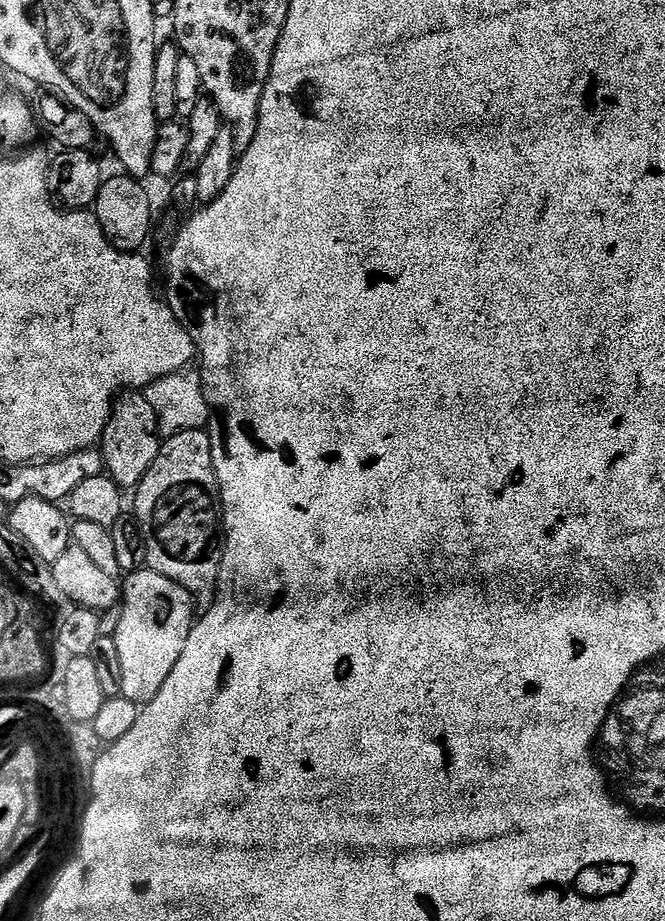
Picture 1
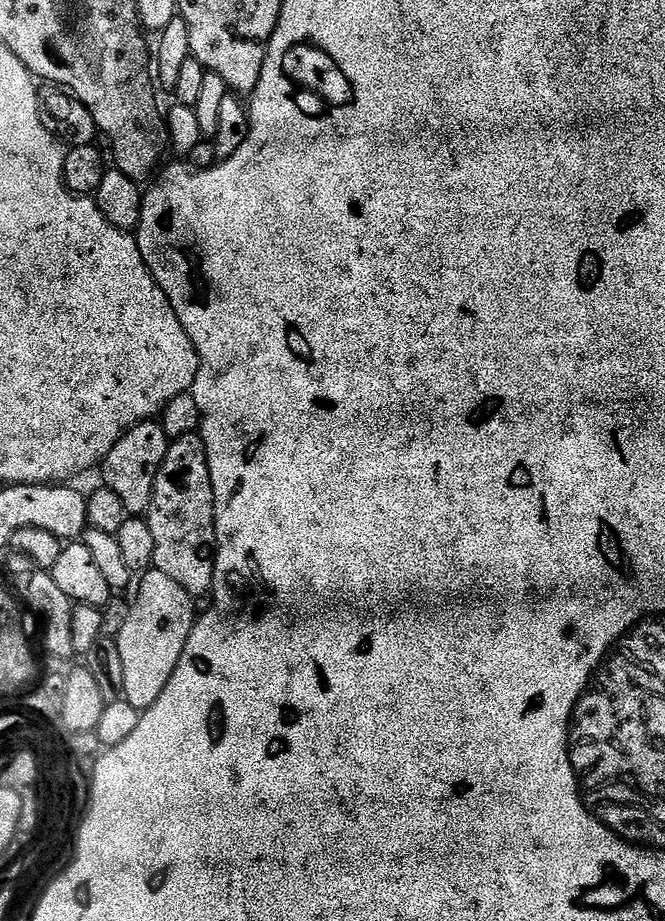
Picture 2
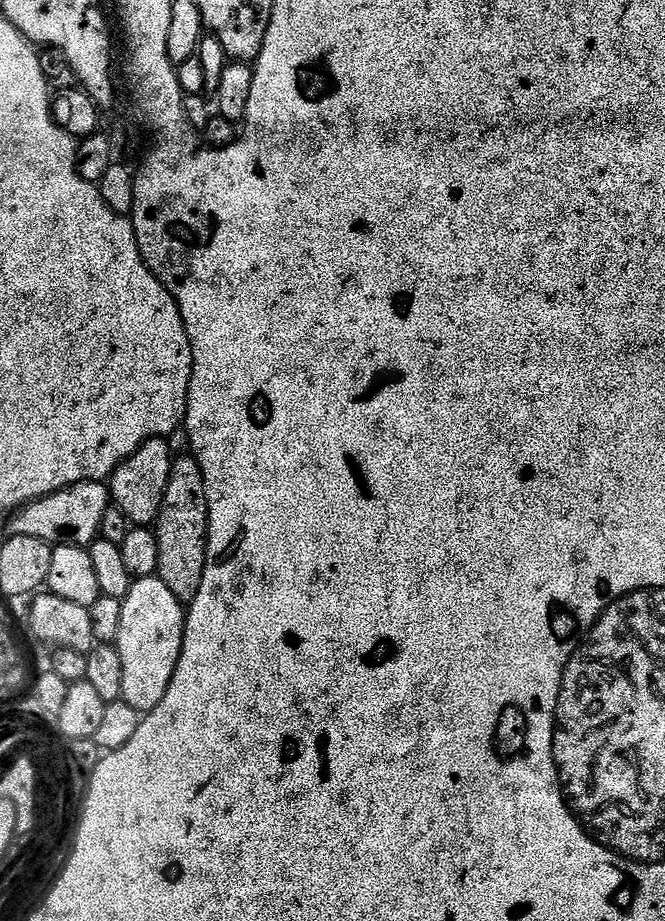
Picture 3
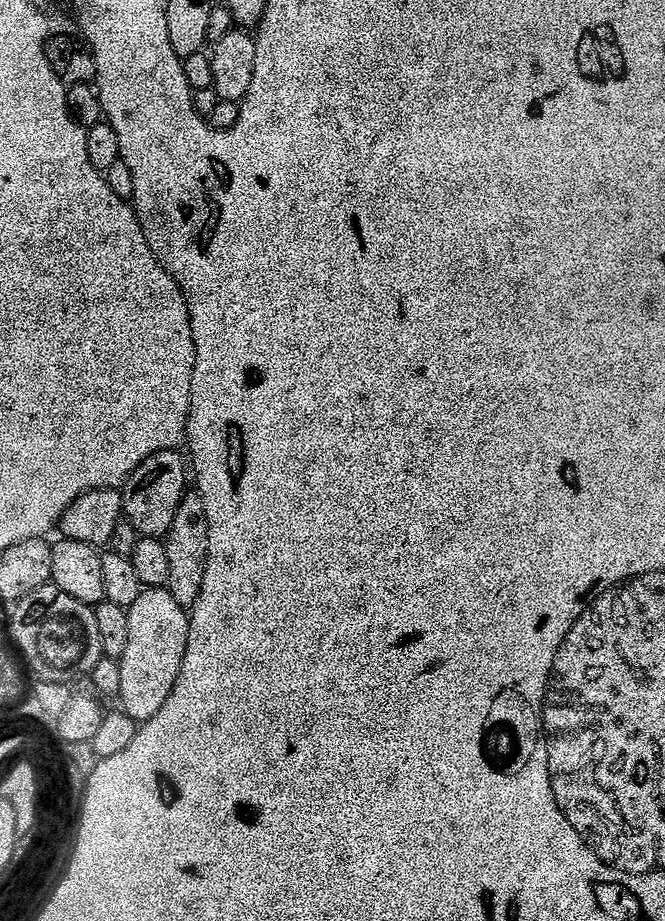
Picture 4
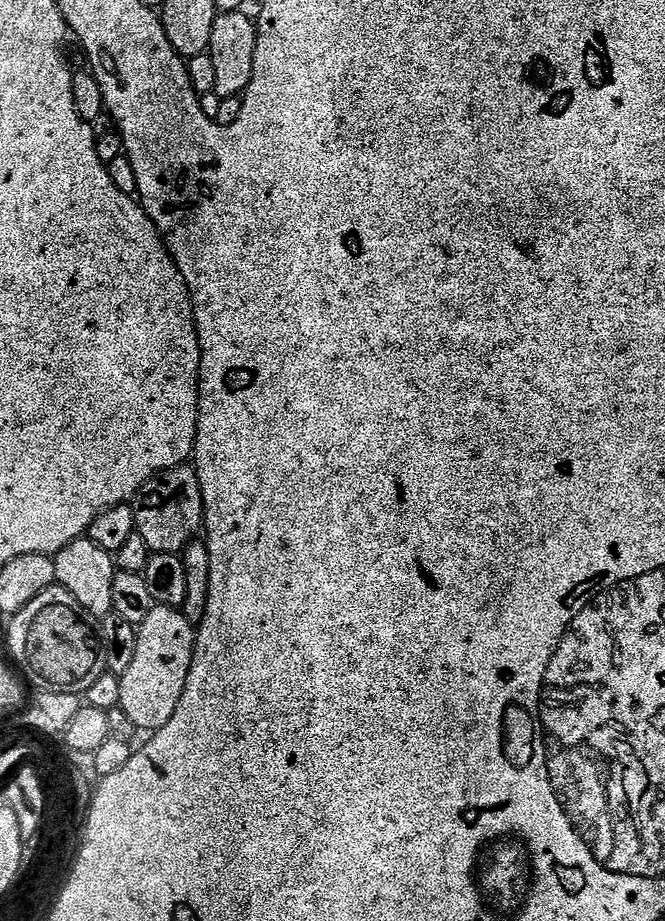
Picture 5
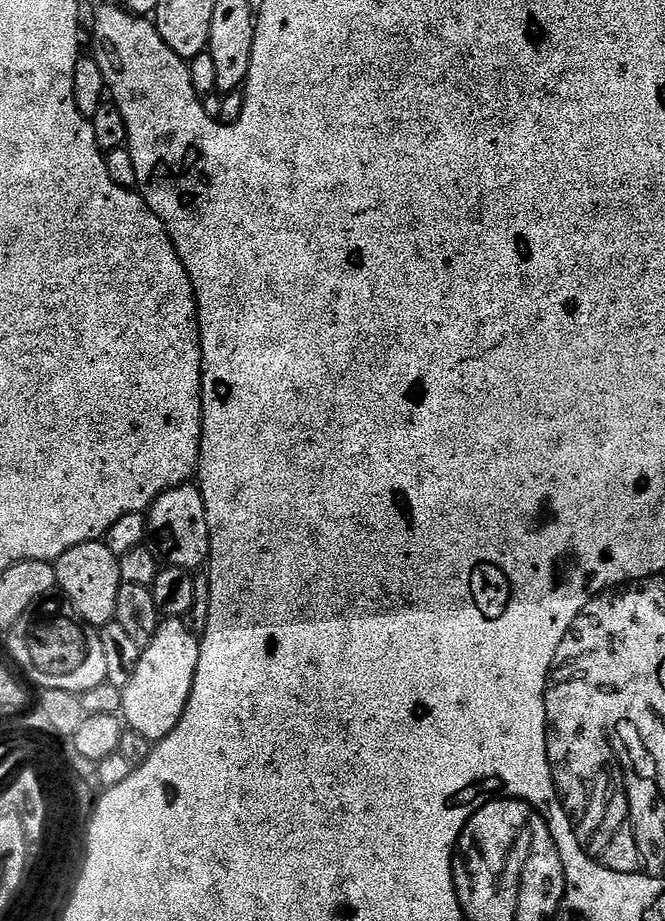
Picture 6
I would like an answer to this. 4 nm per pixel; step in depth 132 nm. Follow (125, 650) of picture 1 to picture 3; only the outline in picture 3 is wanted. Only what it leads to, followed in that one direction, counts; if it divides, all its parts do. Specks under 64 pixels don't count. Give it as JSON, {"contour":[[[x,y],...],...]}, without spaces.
{"contour":[[[159,575],[133,579],[132,588],[124,595],[123,601],[122,627],[118,630],[115,643],[122,658],[122,699],[134,706],[134,710],[147,714],[154,710],[154,706],[158,706],[158,702],[162,702],[162,698],[166,698],[166,690],[170,690],[170,678],[174,678],[174,670],[182,654],[186,608]]]}

